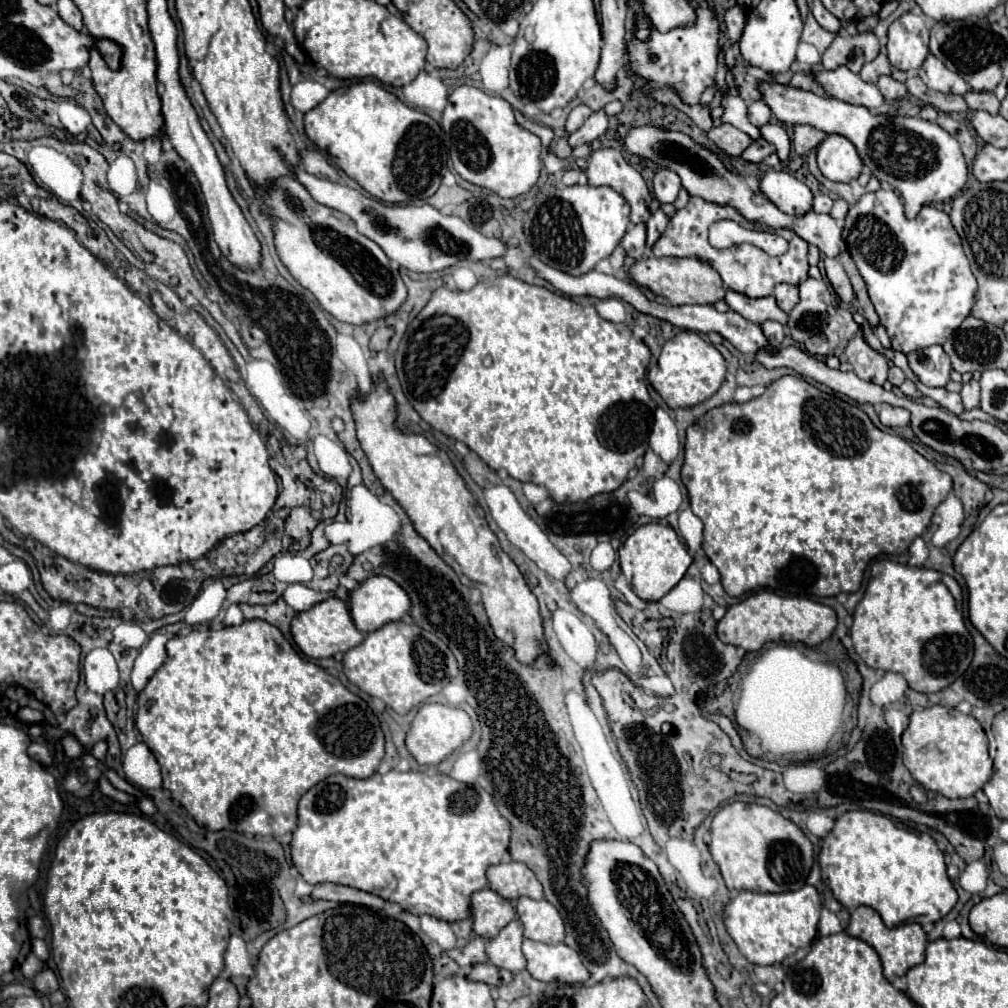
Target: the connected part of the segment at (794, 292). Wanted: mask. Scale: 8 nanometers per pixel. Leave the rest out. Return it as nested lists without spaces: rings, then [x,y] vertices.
[[[778,284],[776,286],[776,302],[782,310],[790,312],[798,302],[798,286],[792,286],[792,284]]]

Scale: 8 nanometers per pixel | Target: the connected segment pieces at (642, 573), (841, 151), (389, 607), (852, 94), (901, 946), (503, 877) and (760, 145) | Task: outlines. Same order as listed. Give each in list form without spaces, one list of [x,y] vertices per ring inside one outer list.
[[[644,524],[640,526],[618,550],[620,568],[628,584],[632,586],[634,594],[638,594],[642,600],[656,602],[664,594],[668,594],[686,574],[688,566],[692,564],[692,556],[688,554],[684,542],[678,538],[674,528],[662,526],[662,524]]]
[[[830,134],[818,146],[818,168],[832,182],[850,182],[860,176],[862,160],[848,138]]]
[[[370,576],[348,596],[348,610],[356,628],[364,634],[410,612],[408,594],[386,576]]]
[[[840,66],[836,70],[818,70],[812,72],[812,76],[816,76],[816,82],[820,82],[828,96],[844,100],[848,104],[858,104],[876,110],[884,102],[876,84],[862,82],[862,78],[850,72],[846,66]]]
[[[860,906],[850,914],[850,924],[846,928],[846,932],[854,938],[864,940],[866,944],[870,944],[880,960],[882,960],[882,968],[884,968],[884,976],[894,982],[894,978],[904,976],[912,966],[918,966],[924,962],[924,948],[926,948],[926,934],[922,930],[920,924],[910,922],[910,924],[900,924],[896,928],[888,928],[884,926],[880,914],[870,908],[870,906]]]
[[[500,862],[490,866],[486,872],[488,886],[506,900],[516,900],[528,896],[532,900],[542,900],[544,892],[534,872],[522,862]]]
[[[758,140],[758,142],[752,142],[752,144],[744,150],[742,158],[744,158],[746,162],[754,162],[754,164],[758,164],[758,162],[762,162],[762,158],[770,156],[774,150],[776,150],[776,148],[774,148],[772,144],[768,144],[766,140]]]

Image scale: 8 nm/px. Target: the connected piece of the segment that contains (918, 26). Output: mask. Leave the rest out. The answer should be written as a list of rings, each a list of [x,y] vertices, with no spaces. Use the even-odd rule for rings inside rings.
[[[906,12],[888,30],[888,60],[898,70],[918,70],[928,56],[930,30],[924,18]]]

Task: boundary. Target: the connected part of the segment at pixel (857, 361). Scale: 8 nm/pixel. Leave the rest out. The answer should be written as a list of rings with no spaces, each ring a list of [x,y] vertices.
[[[856,334],[848,342],[846,358],[854,366],[854,372],[858,378],[876,382],[880,386],[886,382],[886,374],[888,374],[886,358],[882,354],[878,354],[876,350],[870,350],[870,346],[866,346],[866,342],[862,342],[860,334]]]

